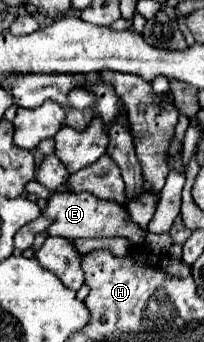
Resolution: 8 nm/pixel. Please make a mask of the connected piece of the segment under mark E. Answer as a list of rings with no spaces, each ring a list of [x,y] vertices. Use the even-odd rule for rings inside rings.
[[[56,192],[50,196],[44,216],[52,220],[48,234],[62,236],[62,238],[128,238],[132,244],[142,244],[146,232],[142,232],[128,216],[126,206],[100,200],[88,192],[70,194],[70,192]]]

